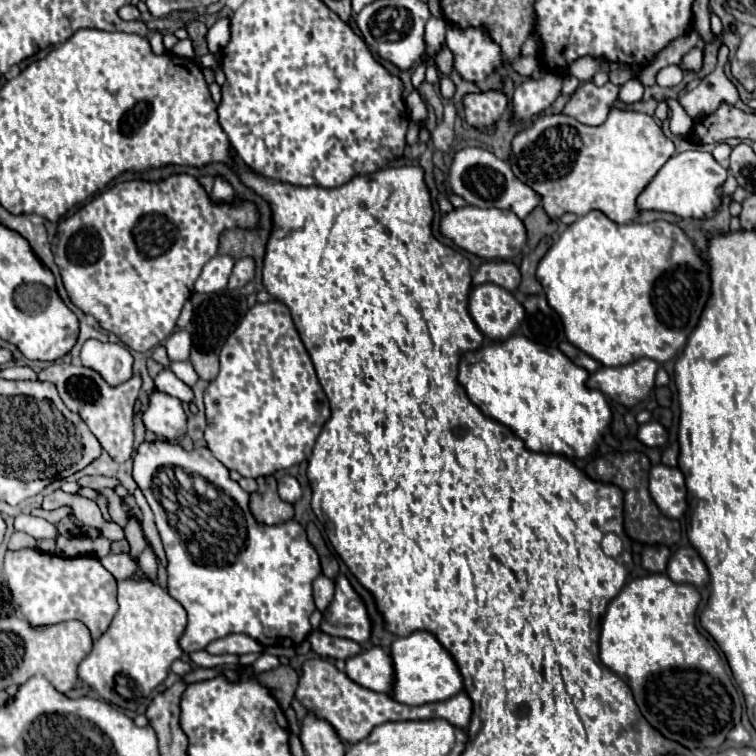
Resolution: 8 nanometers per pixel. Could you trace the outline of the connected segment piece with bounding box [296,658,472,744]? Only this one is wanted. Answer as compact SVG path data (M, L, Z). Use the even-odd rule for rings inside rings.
M310 658L304 662L302 674L300 674L300 684L296 690L296 700L302 702L302 706L326 720L328 724L332 724L332 728L336 730L336 734L354 744L360 742L362 738L366 738L370 734L370 730L378 724L384 724L388 720L430 720L430 718L442 718L446 722L450 722L456 728L468 728L470 722L470 714L472 714L472 702L466 696L466 692L458 692L456 696L436 702L434 704L422 704L422 706L406 706L400 704L396 700L392 700L388 694L380 694L380 692L372 692L368 688L358 686L356 682L352 682L344 672L340 672L332 662L322 660L322 658Z

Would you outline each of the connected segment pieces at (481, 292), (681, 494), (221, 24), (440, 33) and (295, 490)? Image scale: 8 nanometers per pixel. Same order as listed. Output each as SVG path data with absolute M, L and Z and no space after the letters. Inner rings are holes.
M490 282L484 286L472 286L468 296L468 312L484 336L494 342L512 336L524 320L524 308L514 294Z
M664 464L652 466L650 470L650 494L668 518L682 518L686 510L686 482L678 468Z
M220 18L214 22L214 26L208 30L208 48L210 52L218 54L220 50L224 50L224 46L228 44L228 38L230 38L230 30L228 30L228 22L230 18Z
M430 18L426 22L426 44L428 44L426 56L434 56L438 52L440 44L444 42L444 30L446 30L446 22L444 20Z
M282 476L278 480L278 494L280 498L284 498L284 502L296 502L300 496L302 496L302 490L300 490L300 484L294 476Z

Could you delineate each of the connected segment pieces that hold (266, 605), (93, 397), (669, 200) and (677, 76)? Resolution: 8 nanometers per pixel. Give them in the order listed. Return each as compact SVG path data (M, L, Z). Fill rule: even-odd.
M154 440L142 442L136 448L132 460L132 476L154 512L154 522L164 544L168 560L168 592L188 612L188 626L178 640L180 648L184 652L204 650L208 642L224 638L228 634L248 634L250 638L256 638L262 646L280 646L286 642L286 646L296 648L302 640L306 640L306 636L312 632L308 618L316 610L312 600L312 580L320 574L320 562L316 550L306 538L304 528L294 520L278 526L258 524L248 510L248 492L244 492L238 482L230 480L228 468L218 462L208 448L194 448L188 452L180 444ZM176 466L180 466L182 470L190 470L190 476L204 478L208 490L202 496L192 496L190 502L186 500L184 504L180 504L176 490L178 486L174 486L172 490L172 486L162 484L162 472L158 472L162 468Z
M54 362L38 374L38 380L48 380L48 382L56 384L64 404L72 412L80 414L80 418L86 422L90 432L102 444L102 448L116 462L126 462L132 456L132 452L134 452L134 448L132 448L132 442L134 442L134 436L132 436L132 410L134 410L134 402L136 402L136 396L140 392L140 384L142 384L138 376L132 376L128 382L124 382L116 388L110 388L100 378L100 374L90 370L90 368L64 364L64 362Z
M690 150L674 154L652 178L652 182L640 192L636 206L638 210L660 210L682 218L708 218L714 214L718 198L718 188L726 180L728 170L720 166L710 152Z
M666 66L656 74L656 84L660 86L678 86L682 82L682 70L678 66Z

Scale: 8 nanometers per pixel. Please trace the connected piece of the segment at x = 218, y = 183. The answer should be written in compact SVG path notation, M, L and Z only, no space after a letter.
M218 174L216 180L214 180L212 194L214 194L214 200L218 200L218 202L230 202L232 196L234 196L234 188L232 188L232 184L224 176Z

